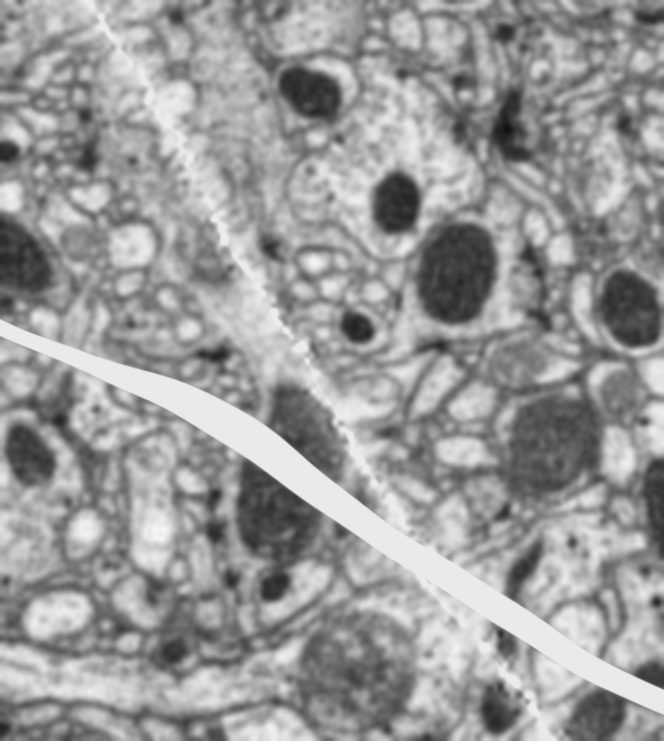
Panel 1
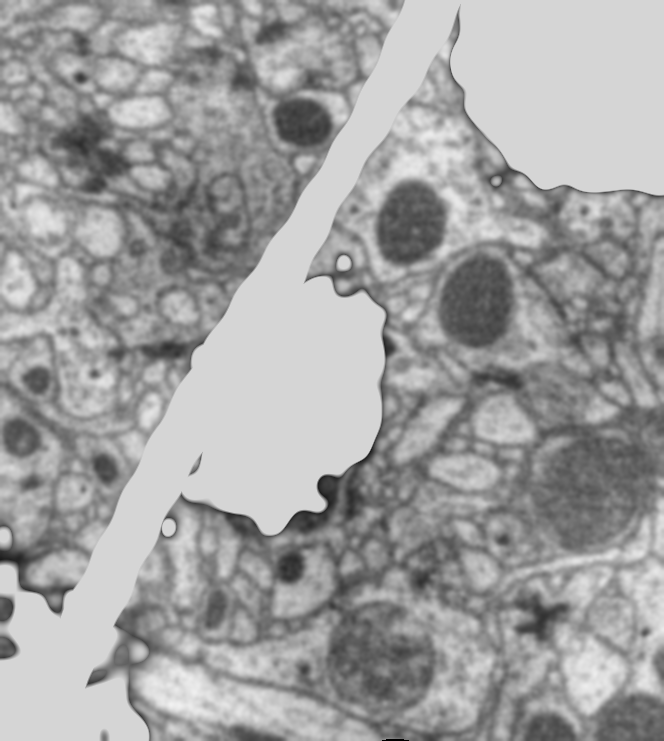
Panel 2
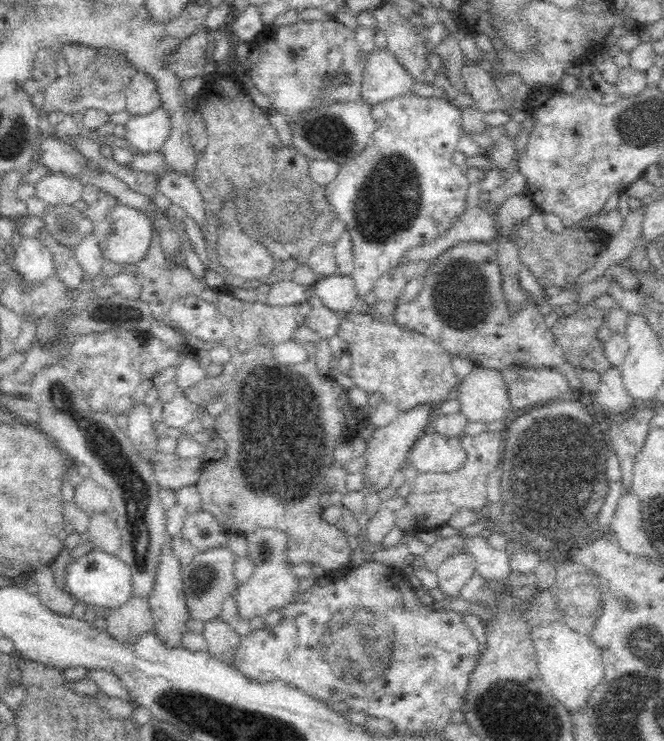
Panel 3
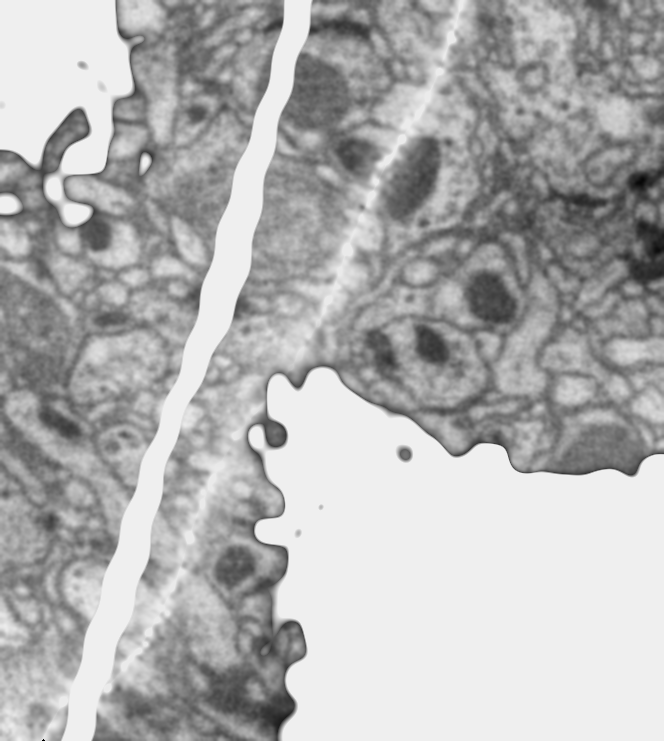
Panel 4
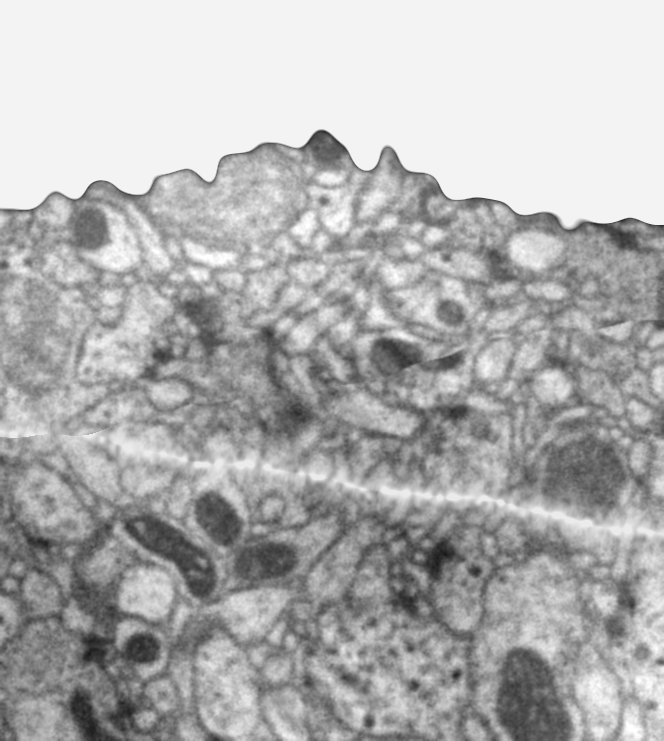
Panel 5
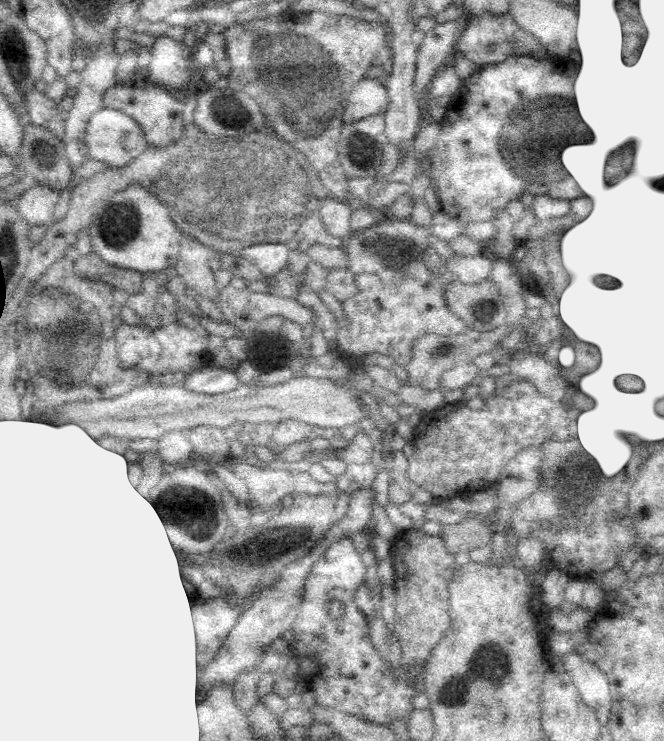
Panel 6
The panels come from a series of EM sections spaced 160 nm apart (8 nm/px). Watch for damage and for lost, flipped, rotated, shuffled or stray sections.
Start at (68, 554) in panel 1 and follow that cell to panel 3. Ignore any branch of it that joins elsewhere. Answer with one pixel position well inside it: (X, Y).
(92, 498)

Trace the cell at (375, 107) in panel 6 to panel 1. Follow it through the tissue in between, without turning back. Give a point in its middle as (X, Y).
(404, 29)

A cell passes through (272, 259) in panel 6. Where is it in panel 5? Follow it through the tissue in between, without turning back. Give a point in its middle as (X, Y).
(218, 258)

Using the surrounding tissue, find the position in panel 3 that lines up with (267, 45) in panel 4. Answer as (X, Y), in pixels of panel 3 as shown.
(280, 37)

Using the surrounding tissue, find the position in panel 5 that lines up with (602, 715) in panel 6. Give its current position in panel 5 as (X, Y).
(630, 714)

